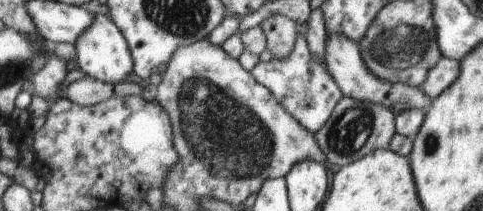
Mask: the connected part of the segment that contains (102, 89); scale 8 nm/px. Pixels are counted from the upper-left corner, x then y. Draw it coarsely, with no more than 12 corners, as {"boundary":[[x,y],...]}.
{"boundary":[[86,76],[66,97],[89,107],[113,97],[111,84]]}

